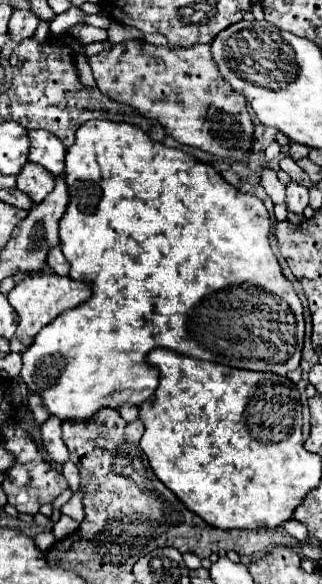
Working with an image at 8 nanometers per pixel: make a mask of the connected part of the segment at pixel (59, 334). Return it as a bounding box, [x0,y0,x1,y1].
[22,121,304,421]

